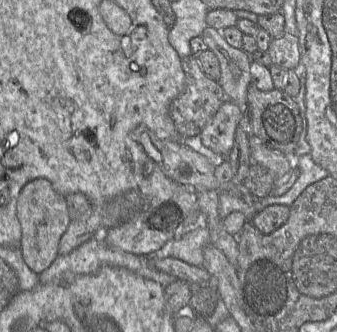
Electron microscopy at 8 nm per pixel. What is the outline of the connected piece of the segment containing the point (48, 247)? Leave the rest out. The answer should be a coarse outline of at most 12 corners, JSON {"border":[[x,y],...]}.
{"border":[[45,178],[17,199],[19,244],[36,274],[58,256],[70,218]]}

